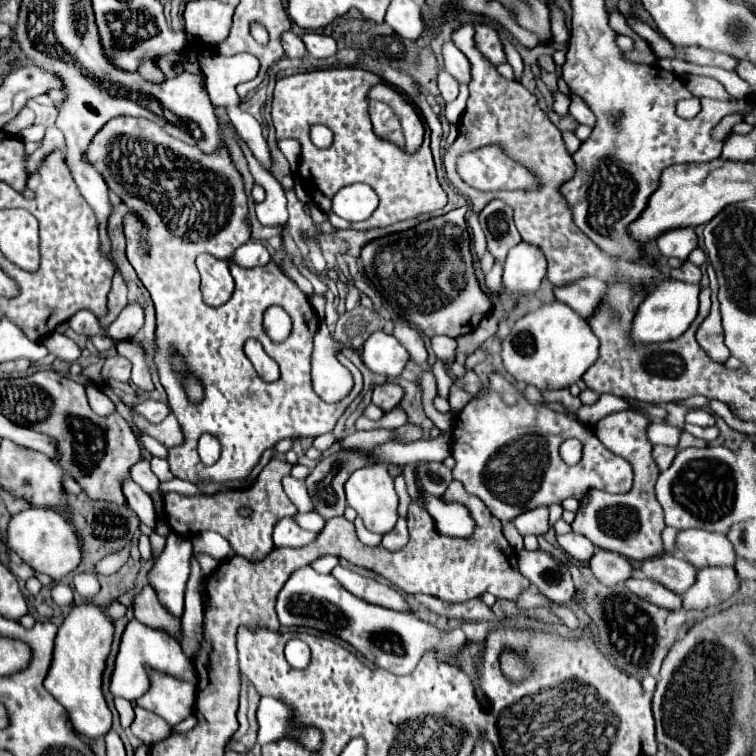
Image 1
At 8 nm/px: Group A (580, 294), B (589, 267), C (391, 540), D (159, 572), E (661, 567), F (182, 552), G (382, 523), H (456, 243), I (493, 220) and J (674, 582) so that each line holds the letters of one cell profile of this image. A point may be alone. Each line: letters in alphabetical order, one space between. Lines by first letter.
A
B
C
D F
E J
G
H
I

